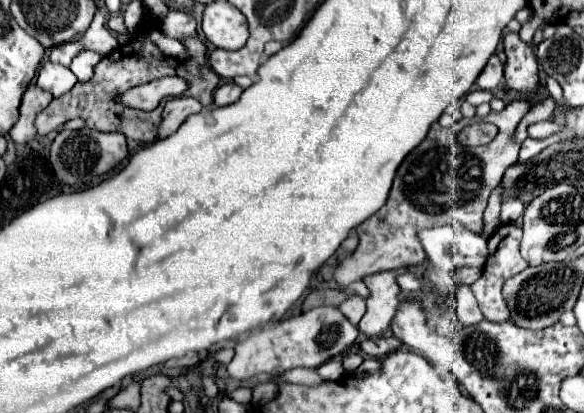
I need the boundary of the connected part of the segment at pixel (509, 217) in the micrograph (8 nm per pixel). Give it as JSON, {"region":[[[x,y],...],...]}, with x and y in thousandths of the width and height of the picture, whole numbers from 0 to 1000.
{"region":[[[875,477],[875,482],[861,487],[861,496],[858,496],[858,540],[889,535],[889,525],[896,521],[896,506],[899,506],[899,496],[885,477]]]}

